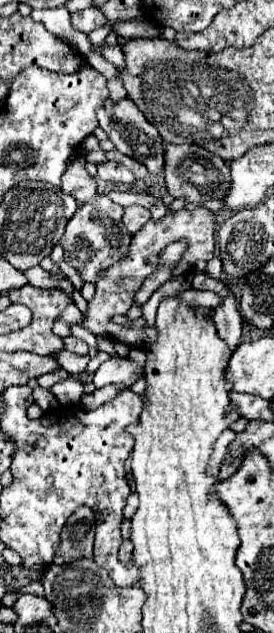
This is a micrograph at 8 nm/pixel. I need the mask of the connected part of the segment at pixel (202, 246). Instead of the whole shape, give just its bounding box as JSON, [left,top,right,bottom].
[82,207,216,349]

